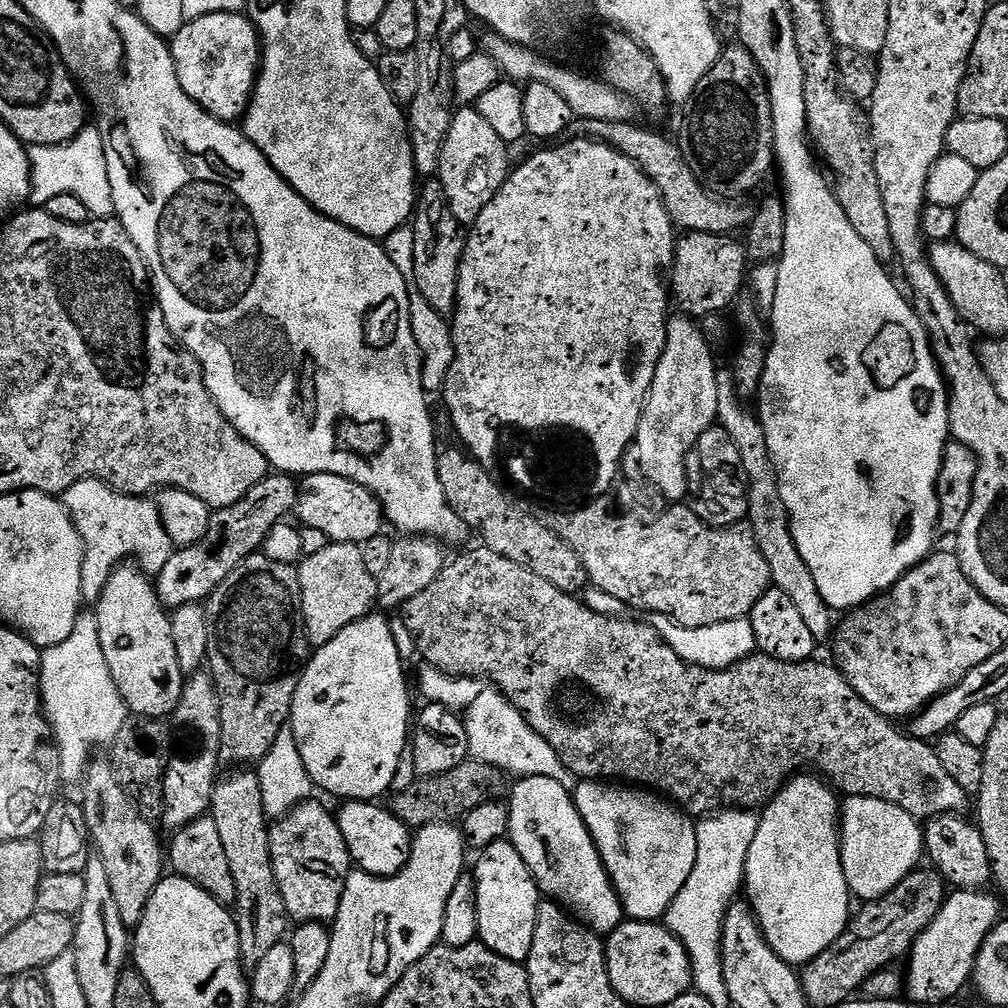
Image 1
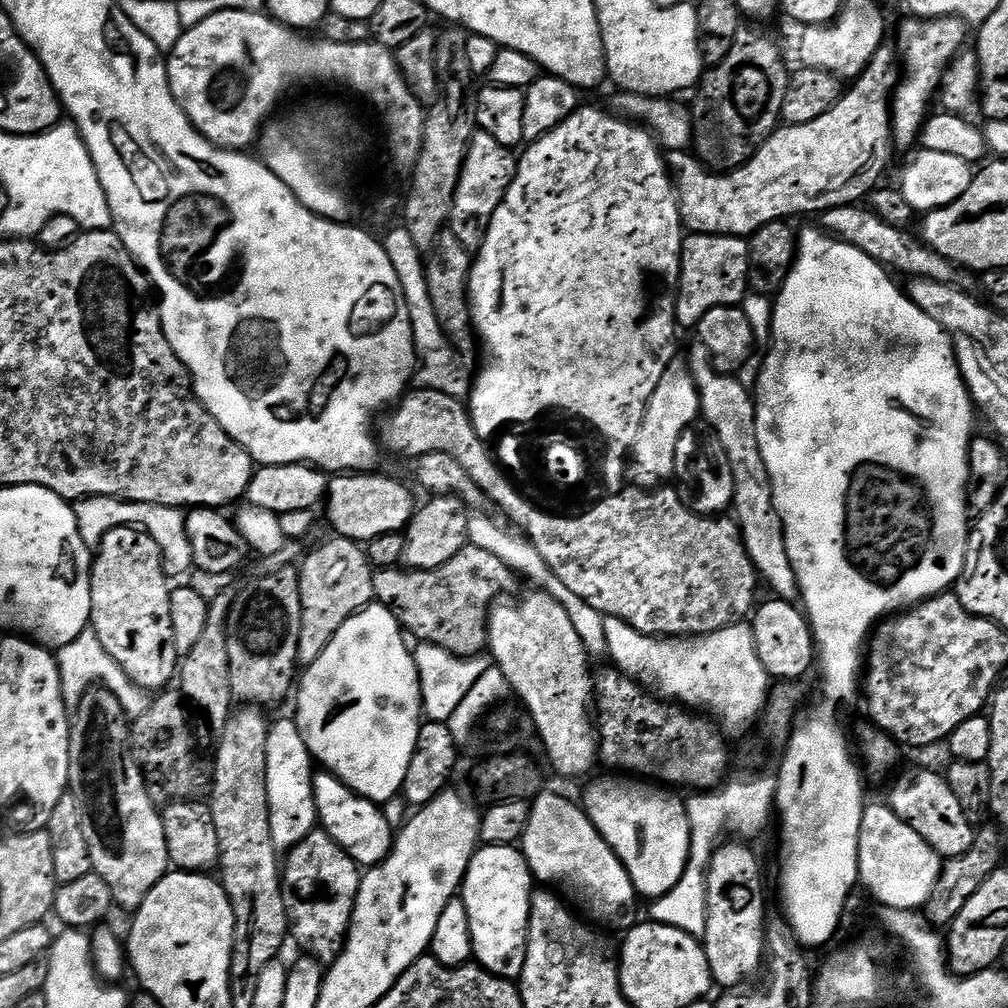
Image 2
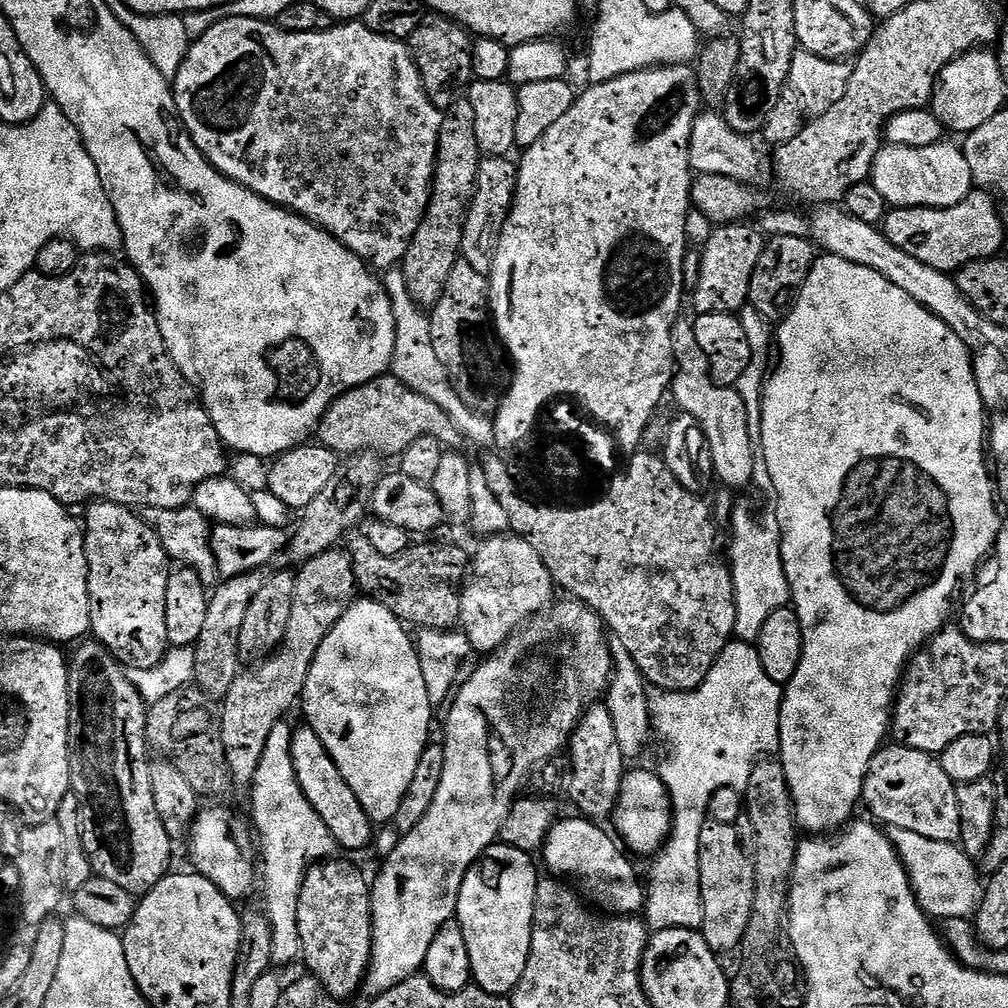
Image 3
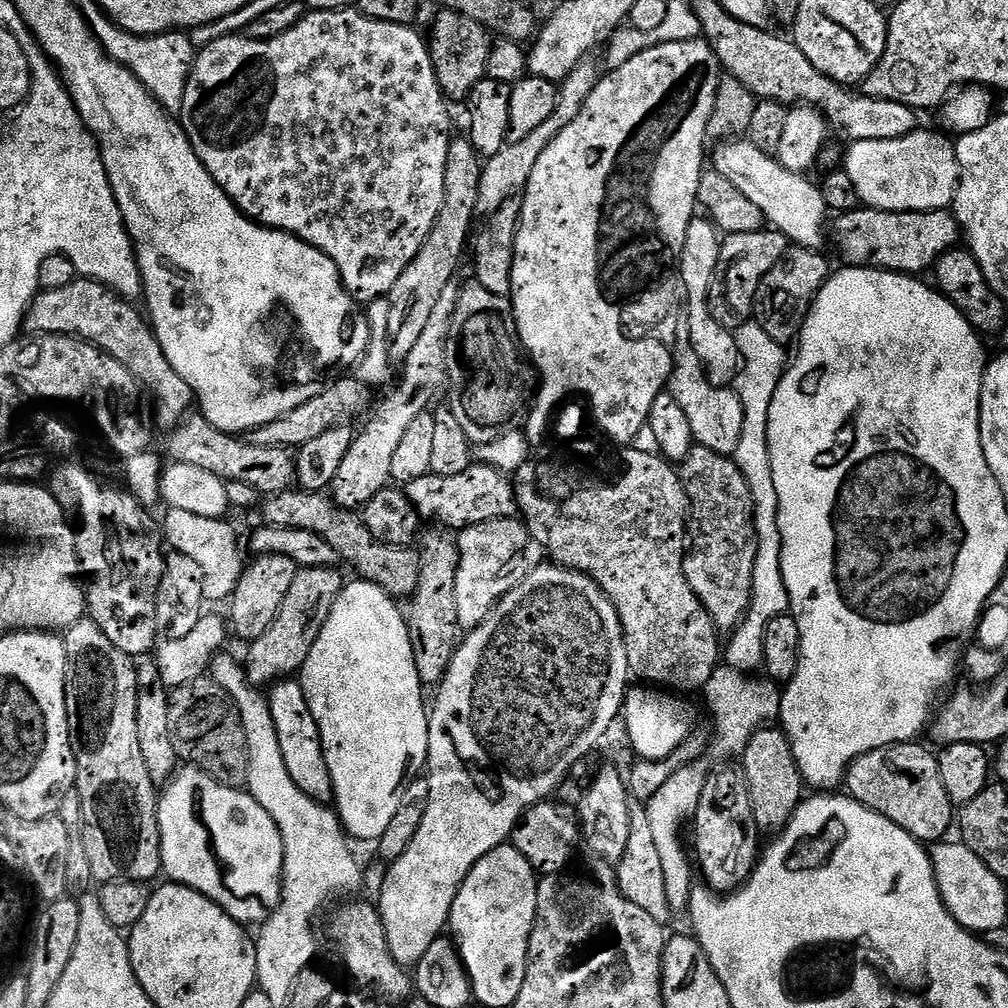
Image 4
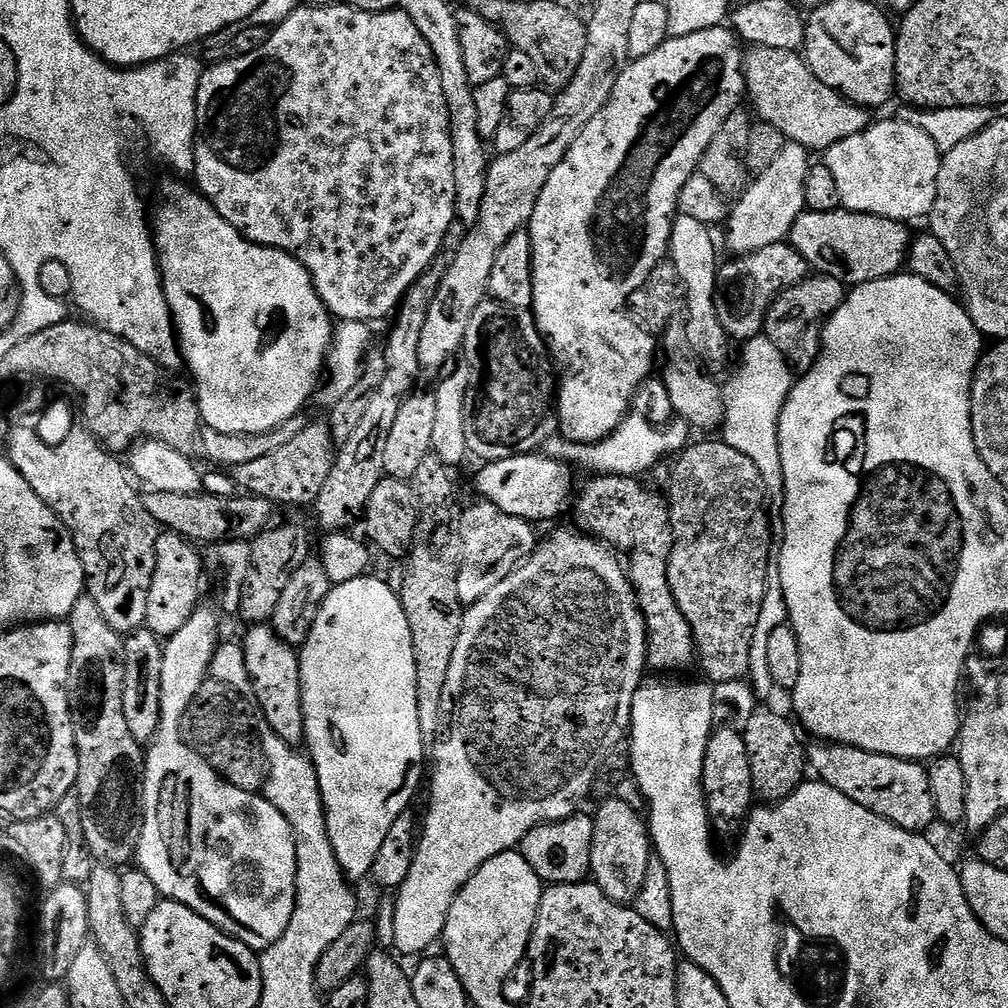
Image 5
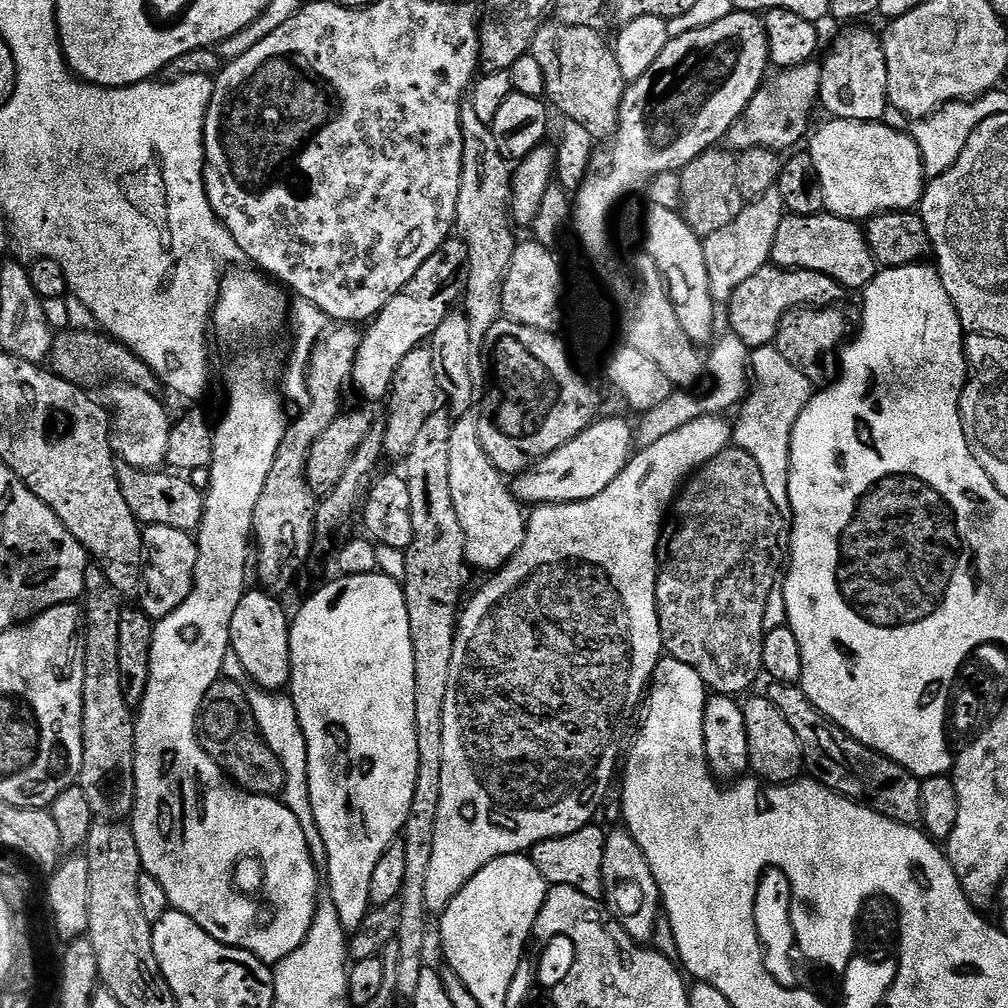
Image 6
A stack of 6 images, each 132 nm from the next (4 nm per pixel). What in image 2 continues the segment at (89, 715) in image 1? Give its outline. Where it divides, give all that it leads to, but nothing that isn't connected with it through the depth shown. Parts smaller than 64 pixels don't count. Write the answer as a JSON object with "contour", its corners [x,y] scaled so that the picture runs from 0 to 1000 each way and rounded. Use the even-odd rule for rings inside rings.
{"contour":[[[85,625],[81,629],[77,629],[77,633],[73,633],[73,637],[59,644],[58,658],[60,661],[60,680],[64,698],[74,700],[87,688],[88,683],[98,680],[98,682],[109,685],[113,688],[113,692],[117,692],[117,696],[128,711],[134,712],[147,702],[148,688],[137,682],[123,668],[121,661],[117,661],[117,657],[113,657],[113,653],[109,653],[109,649],[105,649],[105,645],[101,641],[101,637],[97,637],[94,627]]]}

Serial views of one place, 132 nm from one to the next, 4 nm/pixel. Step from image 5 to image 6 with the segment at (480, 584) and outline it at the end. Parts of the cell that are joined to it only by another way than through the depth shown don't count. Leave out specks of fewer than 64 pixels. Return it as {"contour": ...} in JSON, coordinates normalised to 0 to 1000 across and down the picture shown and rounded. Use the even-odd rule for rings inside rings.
{"contour":[[[456,415],[449,420],[448,430],[446,431],[446,438],[444,439],[444,445],[446,446],[446,494],[450,494],[450,510],[454,510],[454,518],[458,522],[460,527],[460,555],[465,561],[468,560],[472,563],[477,563],[478,566],[484,567],[480,569],[491,569],[508,555],[508,551],[518,542],[518,538],[522,534],[524,529],[524,518],[522,515],[521,505],[518,503],[517,497],[513,496],[512,489],[508,487],[505,477],[500,477],[501,469],[497,465],[492,463],[492,459],[484,453],[482,446],[478,442],[476,438],[476,432],[474,431],[474,420],[471,416],[460,417],[464,415]]]}

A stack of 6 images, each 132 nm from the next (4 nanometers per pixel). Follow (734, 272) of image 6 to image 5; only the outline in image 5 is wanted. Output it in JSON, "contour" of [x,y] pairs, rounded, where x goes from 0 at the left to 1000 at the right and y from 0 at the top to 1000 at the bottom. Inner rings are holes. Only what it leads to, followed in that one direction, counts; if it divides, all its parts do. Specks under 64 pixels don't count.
{"contour":[[[779,142],[776,153],[768,157],[767,163],[760,165],[754,175],[749,176],[737,190],[733,191],[732,197],[725,203],[720,219],[722,226],[722,246],[730,254],[739,254],[748,248],[754,248],[756,244],[768,244],[777,242],[785,235],[788,220],[795,214],[799,207],[800,200],[800,177],[804,166],[803,148],[795,143]]]}

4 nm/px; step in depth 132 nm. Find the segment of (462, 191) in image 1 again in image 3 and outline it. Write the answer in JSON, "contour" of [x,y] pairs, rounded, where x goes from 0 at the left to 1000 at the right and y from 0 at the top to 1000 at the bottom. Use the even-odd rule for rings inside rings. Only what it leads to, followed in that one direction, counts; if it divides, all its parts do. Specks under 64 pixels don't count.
{"contour":[[[480,155],[474,165],[474,181],[468,193],[468,203],[460,217],[458,228],[458,244],[456,253],[459,258],[466,260],[470,268],[479,274],[487,274],[490,264],[490,252],[496,239],[496,230],[500,226],[502,216],[508,207],[514,185],[514,167],[507,163],[504,155]]]}

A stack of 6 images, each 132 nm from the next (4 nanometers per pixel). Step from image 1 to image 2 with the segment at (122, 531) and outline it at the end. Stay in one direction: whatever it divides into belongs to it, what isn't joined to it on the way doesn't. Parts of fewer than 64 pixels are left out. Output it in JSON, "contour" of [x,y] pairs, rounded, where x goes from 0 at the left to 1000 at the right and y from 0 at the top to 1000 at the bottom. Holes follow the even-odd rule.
{"contour":[[[86,492],[84,496],[74,497],[75,517],[77,526],[81,530],[81,538],[89,545],[98,545],[101,534],[109,526],[114,524],[138,524],[140,528],[147,528],[153,538],[157,538],[159,549],[163,555],[163,567],[168,573],[183,571],[192,563],[192,546],[188,546],[188,530],[185,530],[184,509],[178,504],[166,504],[156,500],[134,500],[128,496],[114,496],[108,492]]]}

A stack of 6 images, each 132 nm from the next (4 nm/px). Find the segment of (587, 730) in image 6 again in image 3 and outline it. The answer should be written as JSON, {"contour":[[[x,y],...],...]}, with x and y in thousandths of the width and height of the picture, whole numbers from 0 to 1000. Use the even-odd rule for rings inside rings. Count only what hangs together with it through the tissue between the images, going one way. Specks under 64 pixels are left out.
{"contour":[[[553,594],[547,601],[533,606],[492,647],[477,654],[480,656],[447,691],[448,703],[444,706],[438,731],[442,760],[438,760],[435,788],[423,812],[419,812],[411,823],[398,828],[394,842],[377,857],[377,866],[367,877],[369,953],[365,955],[365,963],[359,973],[359,980],[366,984],[366,989],[379,987],[420,961],[431,927],[438,923],[443,913],[451,910],[454,887],[464,860],[487,837],[493,836],[498,815],[506,800],[517,789],[516,781],[519,778],[521,781],[533,761],[551,751],[555,742],[556,745],[563,743],[577,708],[575,696],[583,700],[600,689],[607,674],[608,657],[599,617],[588,603],[581,602],[575,595],[559,594]]]}

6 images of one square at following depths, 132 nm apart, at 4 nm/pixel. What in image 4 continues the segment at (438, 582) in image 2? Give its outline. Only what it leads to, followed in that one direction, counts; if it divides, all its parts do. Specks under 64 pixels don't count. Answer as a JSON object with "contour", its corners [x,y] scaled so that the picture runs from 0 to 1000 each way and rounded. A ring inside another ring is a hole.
{"contour":[[[301,486],[276,488],[273,492],[265,493],[261,497],[261,500],[261,519],[265,523],[308,526],[308,530],[315,530],[319,534],[323,534],[323,538],[327,538],[327,542],[331,542],[331,546],[337,552],[338,557],[342,561],[344,559],[349,560],[350,565],[353,566],[352,570],[356,574],[363,575],[365,578],[375,581],[381,588],[390,593],[398,593],[397,591],[405,593],[412,588],[415,573],[417,572],[416,547],[410,546],[408,543],[388,544],[379,538],[375,538],[375,534],[371,534],[371,530],[367,530],[367,526],[363,526],[360,515],[352,507],[336,504],[321,488],[304,488]]]}

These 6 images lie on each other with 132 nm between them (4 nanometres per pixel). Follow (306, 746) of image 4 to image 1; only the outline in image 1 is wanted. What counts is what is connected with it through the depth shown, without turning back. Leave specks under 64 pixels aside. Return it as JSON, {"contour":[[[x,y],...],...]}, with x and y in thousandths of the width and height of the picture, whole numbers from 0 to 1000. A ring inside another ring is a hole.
{"contour":[[[347,794],[338,797],[337,806],[333,810],[335,819],[339,823],[339,831],[343,835],[349,856],[356,864],[368,869],[393,869],[405,858],[409,846],[410,826],[384,801],[376,802],[376,797],[363,794]]]}

